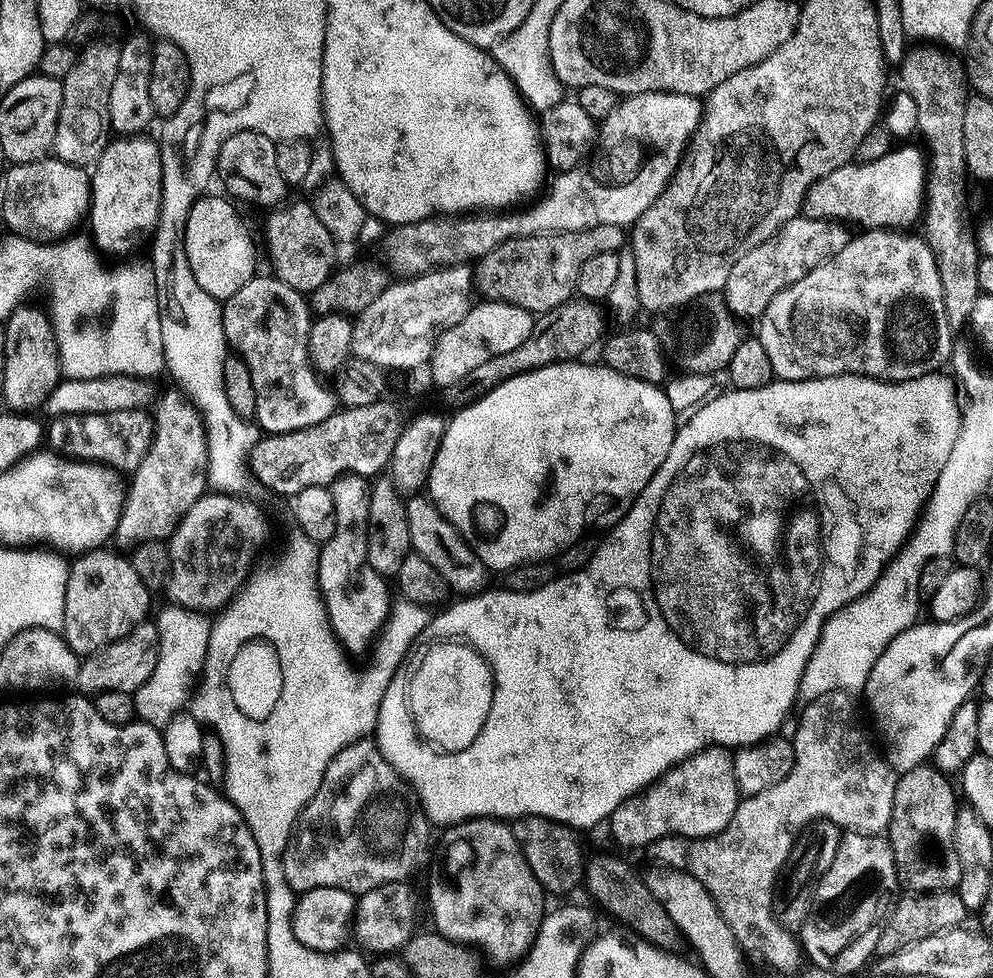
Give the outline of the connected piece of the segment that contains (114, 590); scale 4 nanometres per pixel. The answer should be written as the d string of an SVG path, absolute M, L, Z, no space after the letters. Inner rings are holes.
M89 550L75 557L70 564L64 603L62 635L70 650L77 654L91 654L110 642L130 634L145 623L153 593L138 578L131 559L109 550Z

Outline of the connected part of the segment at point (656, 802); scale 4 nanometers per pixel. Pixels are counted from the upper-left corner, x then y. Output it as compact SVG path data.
M713 746L696 752L675 764L669 772L664 773L659 780L649 784L642 792L637 792L629 800L624 800L612 811L610 825L612 824L612 836L624 848L647 849L654 841L664 836L686 836L699 838L701 836L713 836L721 832L734 818L736 805L742 797L736 788L736 779L732 773L732 756L725 749Z

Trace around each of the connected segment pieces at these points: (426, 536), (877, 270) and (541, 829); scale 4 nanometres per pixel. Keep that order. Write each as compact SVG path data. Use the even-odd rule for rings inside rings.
M427 495L407 497L404 509L406 522L410 525L412 552L426 558L426 562L430 562L430 566L434 566L434 570L442 574L442 578L453 593L476 594L489 587L490 569L476 557L472 547L460 535L460 531L437 510Z
M864 230L861 236L853 235L834 258L820 264L810 274L806 274L798 282L783 288L766 306L764 315L759 317L760 332L758 339L766 346L766 355L770 357L773 373L782 380L819 380L822 376L871 376L873 380L899 382L901 380L917 380L920 376L935 373L949 363L954 349L954 331L947 324L946 308L943 306L942 279L939 277L935 256L923 239L908 236L898 230Z
M517 816L511 821L510 827L530 870L534 870L534 878L544 887L545 893L556 896L564 896L567 892L572 892L577 887L581 887L584 878L584 869L586 861L586 852L580 849L580 840L575 831L569 828L567 824L559 824L550 818L541 816Z

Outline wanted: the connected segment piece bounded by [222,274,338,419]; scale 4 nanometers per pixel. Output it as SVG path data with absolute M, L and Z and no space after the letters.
M257 274L253 276L250 282L246 282L246 286L242 286L242 290L238 290L238 294L234 294L230 299L223 301L222 305L228 347L233 353L244 357L244 361L250 366L250 374L254 378L254 394L260 392L260 400L264 400L264 404L268 404L268 400L284 400L284 396L288 396L288 400L296 400L296 404L303 407L304 416L312 416L312 400L320 400L320 416L328 419L335 414L338 410L338 396L335 391L329 390L327 392L327 388L322 386L322 382L320 382L321 377L316 369L312 367L312 354L308 347L310 346L310 332L312 330L314 312L310 307L309 301L301 293L296 292L290 286L286 286L286 282L276 279L275 275L268 274L268 276L263 276L263 274Z

